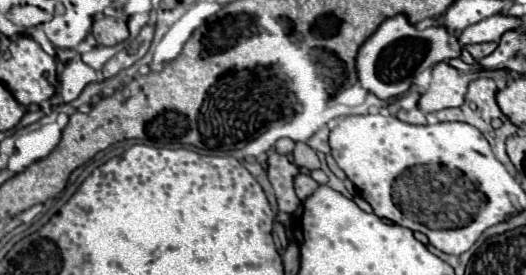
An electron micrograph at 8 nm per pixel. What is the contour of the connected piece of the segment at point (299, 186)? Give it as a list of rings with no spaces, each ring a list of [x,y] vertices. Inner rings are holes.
[[[298,174],[294,178],[294,190],[296,190],[296,196],[300,200],[306,200],[316,188],[318,188],[318,184],[310,176],[306,176],[306,174]]]

